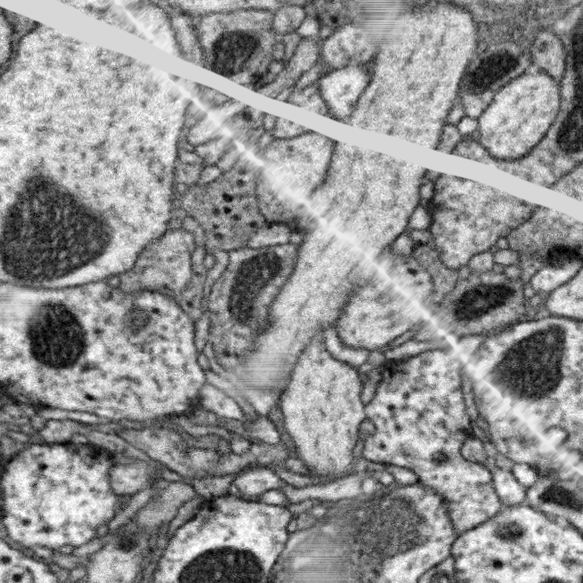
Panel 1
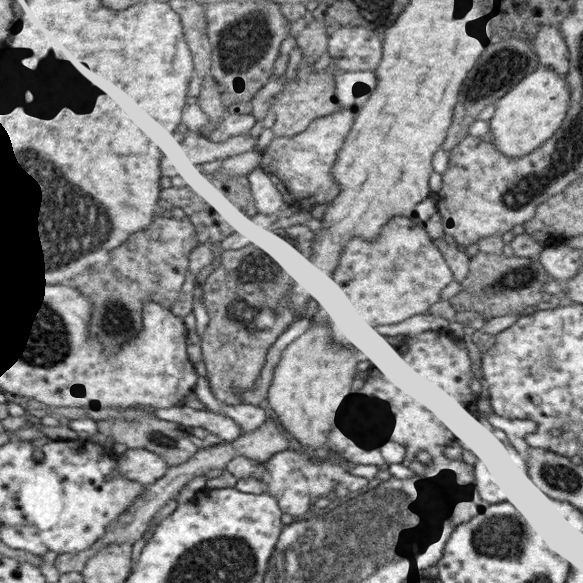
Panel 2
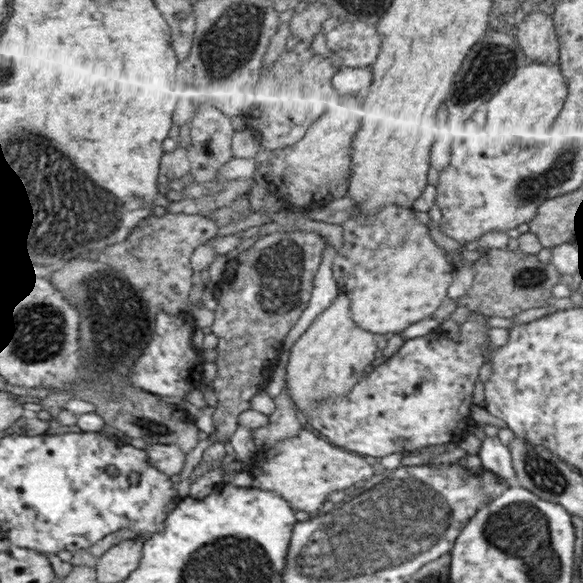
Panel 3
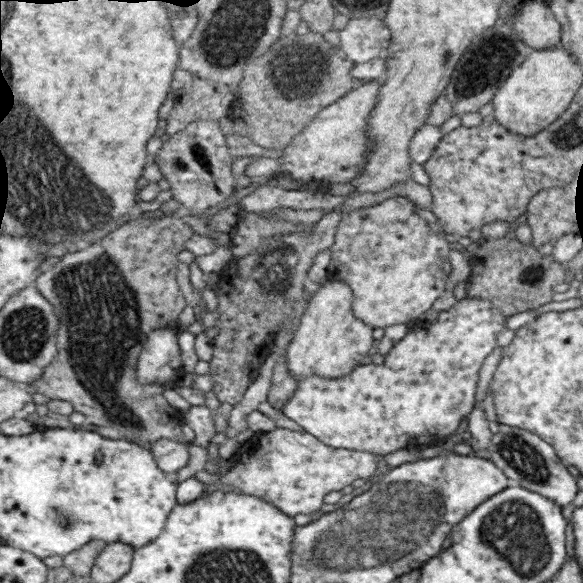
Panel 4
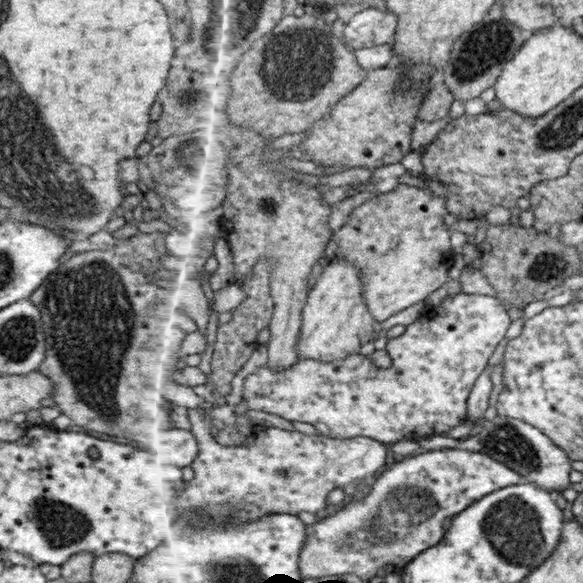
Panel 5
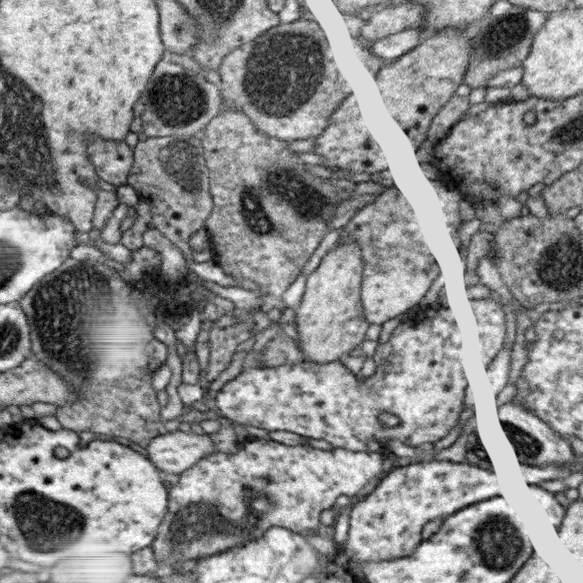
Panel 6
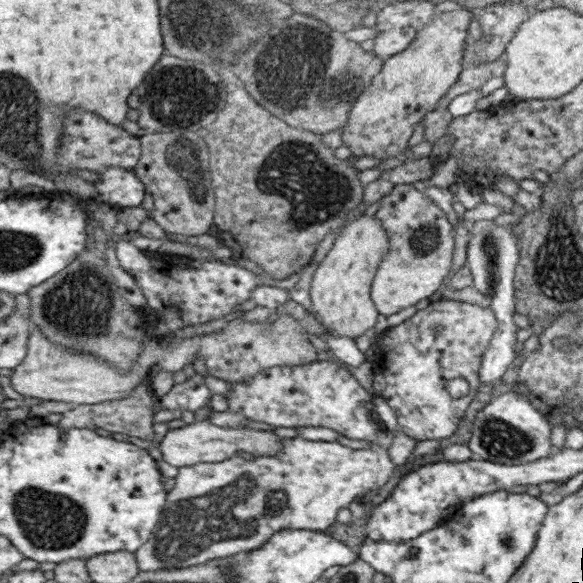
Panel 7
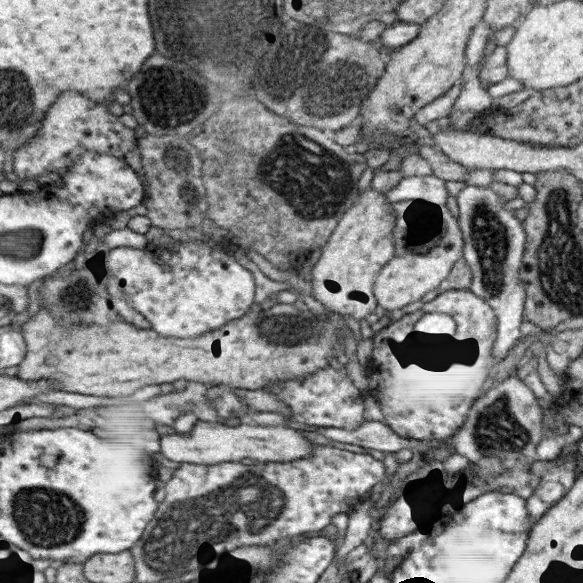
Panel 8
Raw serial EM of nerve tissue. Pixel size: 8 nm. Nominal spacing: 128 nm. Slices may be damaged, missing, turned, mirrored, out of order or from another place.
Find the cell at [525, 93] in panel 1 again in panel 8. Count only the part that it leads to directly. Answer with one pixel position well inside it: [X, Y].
[558, 44]

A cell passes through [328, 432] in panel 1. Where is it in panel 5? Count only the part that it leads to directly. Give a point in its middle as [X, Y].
[336, 322]

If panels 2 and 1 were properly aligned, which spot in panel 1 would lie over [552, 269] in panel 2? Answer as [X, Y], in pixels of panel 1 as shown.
[543, 277]

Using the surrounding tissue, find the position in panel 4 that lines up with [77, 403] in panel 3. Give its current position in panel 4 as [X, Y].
[72, 402]

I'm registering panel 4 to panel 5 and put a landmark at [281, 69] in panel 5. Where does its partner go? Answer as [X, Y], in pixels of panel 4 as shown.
[281, 74]

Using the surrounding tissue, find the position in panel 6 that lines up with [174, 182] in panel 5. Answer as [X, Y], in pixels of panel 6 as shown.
[165, 181]

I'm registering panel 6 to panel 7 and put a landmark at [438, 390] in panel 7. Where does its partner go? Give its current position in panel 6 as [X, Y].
[429, 395]

